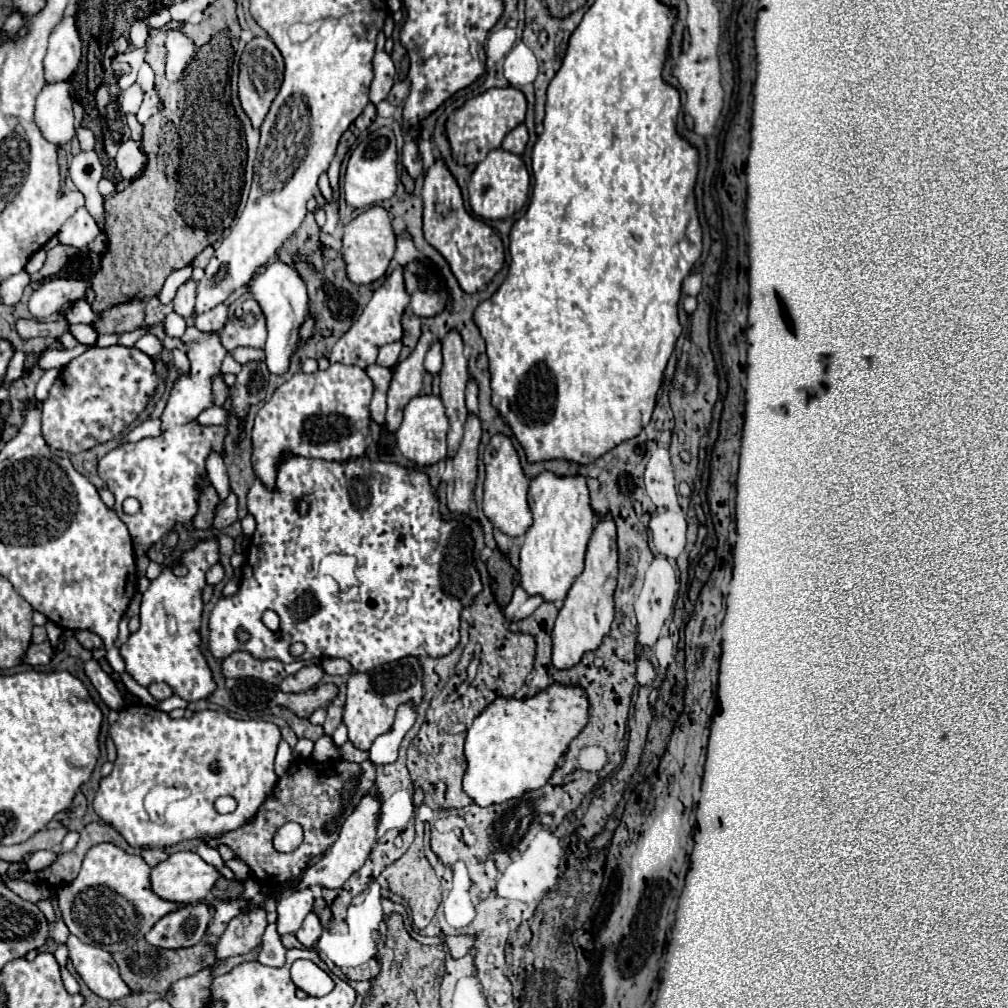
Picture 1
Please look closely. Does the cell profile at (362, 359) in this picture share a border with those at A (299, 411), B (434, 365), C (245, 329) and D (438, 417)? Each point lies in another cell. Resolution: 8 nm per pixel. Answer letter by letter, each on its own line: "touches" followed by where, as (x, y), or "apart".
A: touches (348, 364)
B: apart
C: apart
D: apart

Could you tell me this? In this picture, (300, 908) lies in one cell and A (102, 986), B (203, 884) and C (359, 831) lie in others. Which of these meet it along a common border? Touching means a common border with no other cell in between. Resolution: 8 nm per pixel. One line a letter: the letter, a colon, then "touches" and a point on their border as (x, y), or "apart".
A: apart
B: apart
C: touches (301, 888)

